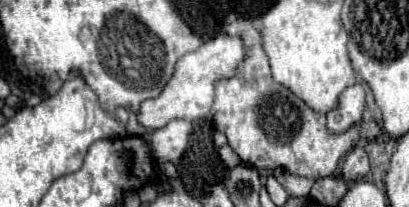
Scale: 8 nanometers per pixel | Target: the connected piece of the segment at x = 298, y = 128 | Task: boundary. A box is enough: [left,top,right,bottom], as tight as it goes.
[213,20,359,178]

